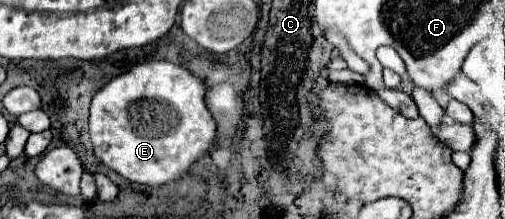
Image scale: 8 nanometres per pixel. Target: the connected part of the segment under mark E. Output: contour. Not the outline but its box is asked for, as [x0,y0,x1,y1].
[88,60,216,186]

